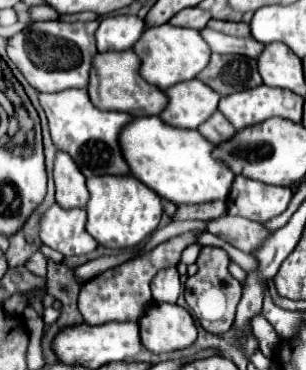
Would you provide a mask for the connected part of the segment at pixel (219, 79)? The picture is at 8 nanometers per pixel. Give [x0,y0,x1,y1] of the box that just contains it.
[197,55,263,95]

